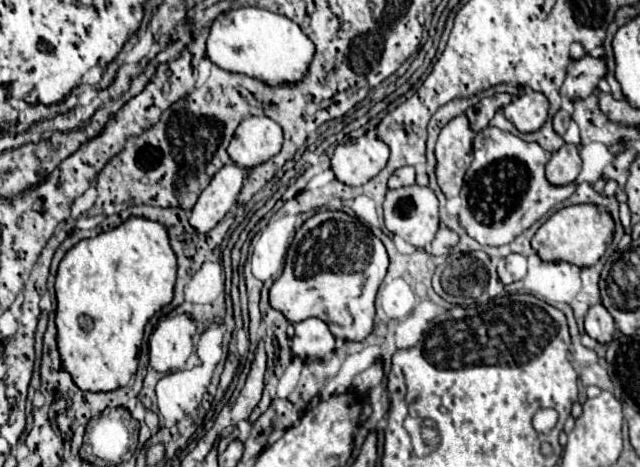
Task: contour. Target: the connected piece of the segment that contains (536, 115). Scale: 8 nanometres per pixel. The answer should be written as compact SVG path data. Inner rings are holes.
M528 88L504 106L506 118L516 126L518 132L534 132L538 130L548 118L548 100L544 94Z

